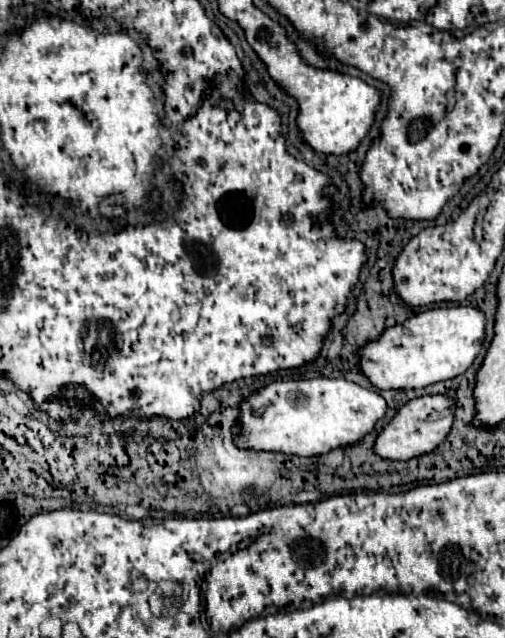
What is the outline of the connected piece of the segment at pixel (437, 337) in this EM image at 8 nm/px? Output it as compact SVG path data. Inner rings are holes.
M459 305L459 307L421 311L415 317L407 319L405 323L385 329L379 339L367 341L365 345L361 345L357 349L359 371L365 373L371 385L377 389L403 389L403 391L421 389L437 381L447 381L465 373L471 367L477 353L481 351L483 335L485 335L485 315L475 307Z

